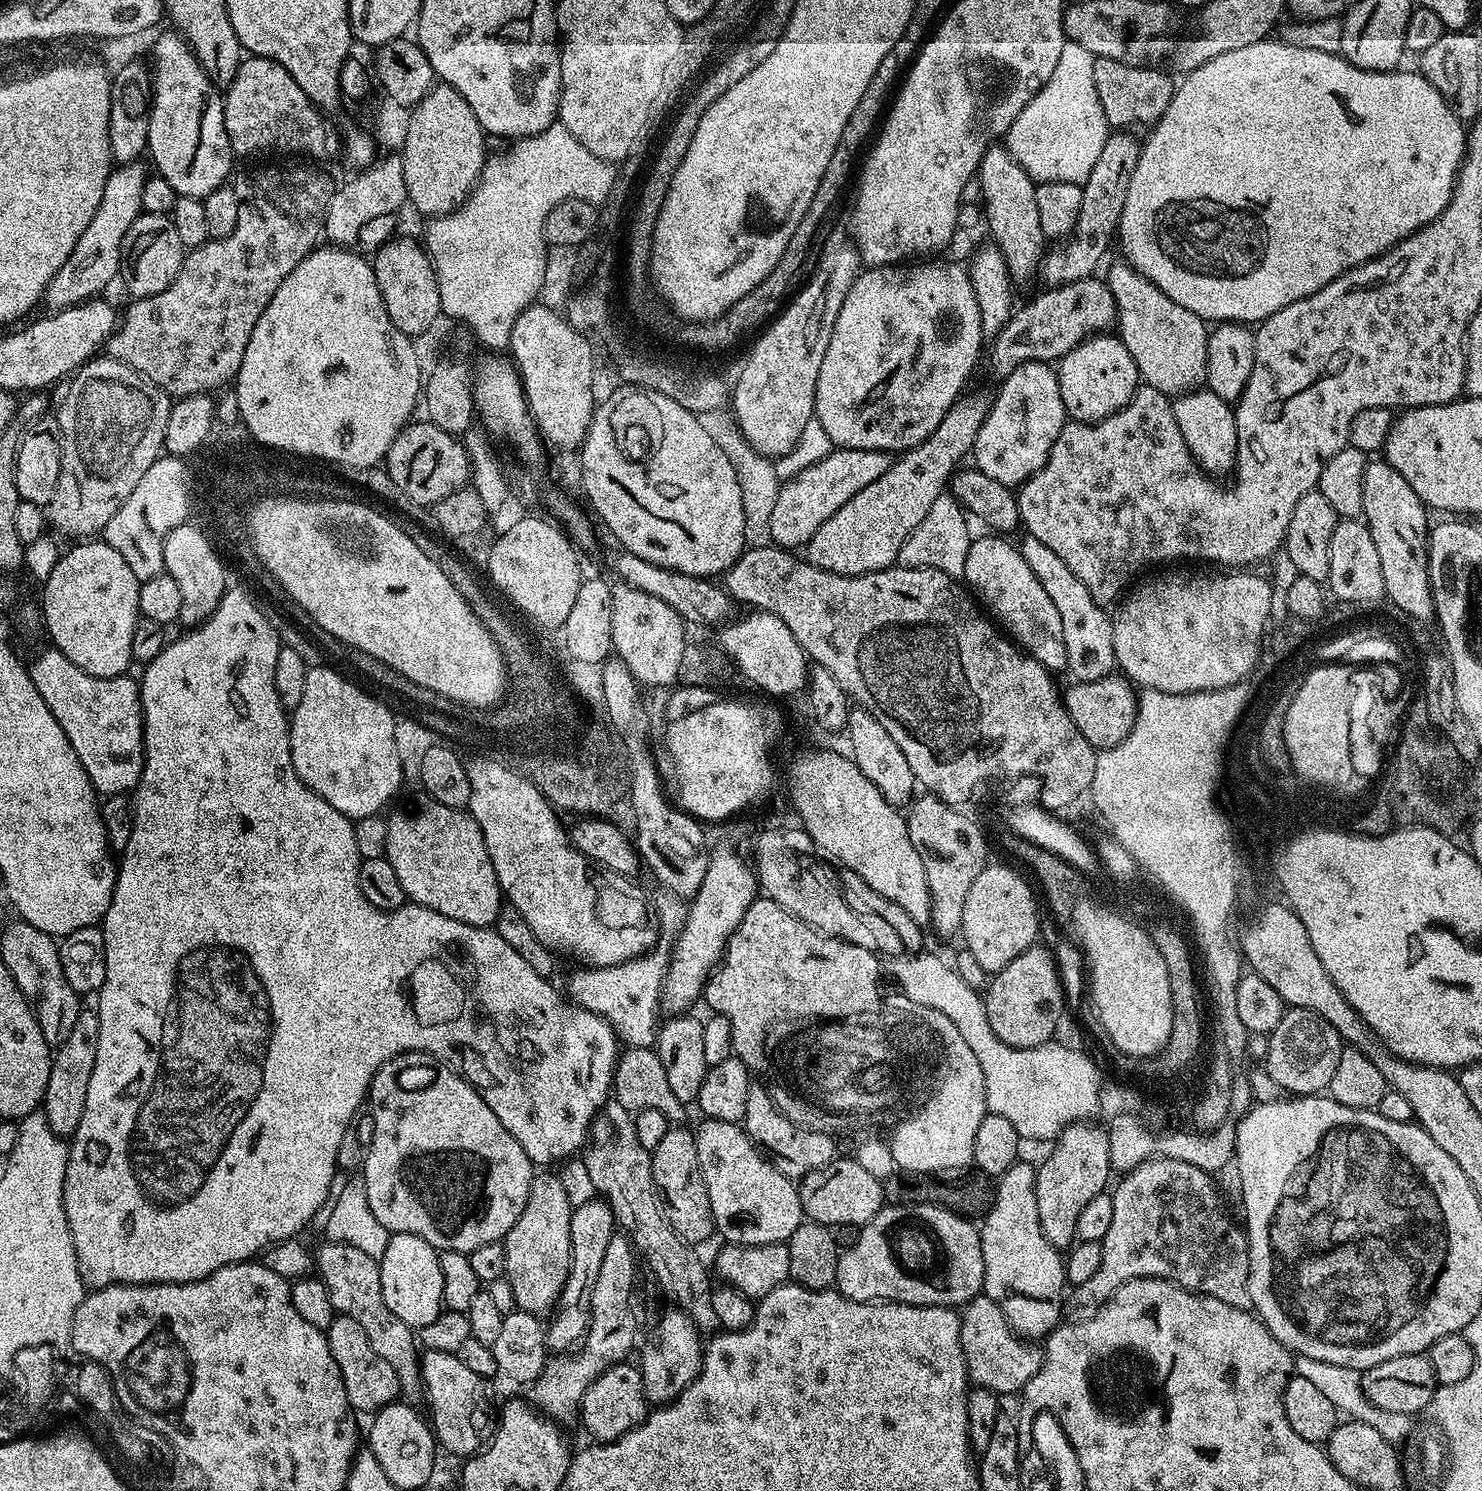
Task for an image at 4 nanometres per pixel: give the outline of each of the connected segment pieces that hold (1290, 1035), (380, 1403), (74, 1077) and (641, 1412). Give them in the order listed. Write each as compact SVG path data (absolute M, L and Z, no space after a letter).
M1289 1007L1277 1028L1267 1035L1268 1049L1262 1059L1262 1067L1282 1086L1286 1094L1292 1096L1315 1096L1328 1087L1334 1078L1338 1058L1343 1054L1345 1045L1338 1030L1327 1024L1314 1010Z
M337 1315L332 1325L326 1330L330 1354L334 1354L334 1362L338 1362L338 1370L342 1374L342 1382L346 1386L346 1398L350 1402L353 1413L368 1412L375 1414L386 1405L397 1403L401 1395L398 1374L394 1374L394 1366L390 1366L370 1346L370 1338L354 1318Z
M81 1010L66 1042L54 1052L50 1066L50 1082L46 1082L46 1094L42 1111L54 1134L71 1138L82 1122L82 1110L86 1110L86 1086L90 1086L90 1074L94 1074L94 1054L98 1054L98 1014L94 1010Z
M621 1362L607 1368L586 1390L578 1409L578 1420L584 1423L593 1441L609 1444L642 1424L649 1411L639 1367L632 1362Z

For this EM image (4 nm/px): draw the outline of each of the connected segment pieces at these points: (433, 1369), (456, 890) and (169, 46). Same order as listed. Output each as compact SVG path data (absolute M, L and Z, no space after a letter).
M425 1351L420 1356L420 1382L423 1403L428 1403L427 1419L436 1437L436 1443L452 1456L471 1458L480 1451L482 1445L492 1439L498 1423L498 1404L492 1401L492 1384L478 1374L471 1372L464 1363L458 1362L454 1352Z
M431 798L423 799L408 809L398 809L384 828L382 852L390 866L394 866L394 874L398 874L398 882L402 882L405 897L411 903L420 904L446 918L466 922L475 928L492 928L502 911L502 893L486 850L486 842L482 838L482 830L467 811L442 806L442 802Z
M175 30L162 33L153 42L150 71L154 77L154 91L148 109L150 134L147 155L152 156L156 163L155 171L166 178L170 186L174 186L177 196L209 196L233 175L234 153L224 125L224 98L221 89L212 83L188 41Z

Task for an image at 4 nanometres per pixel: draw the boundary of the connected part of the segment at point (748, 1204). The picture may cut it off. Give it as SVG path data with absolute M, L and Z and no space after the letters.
M707 1118L701 1121L701 1124L695 1125L694 1128L698 1146L698 1166L706 1182L706 1194L710 1194L710 1210L715 1231L719 1235L721 1232L728 1244L766 1246L787 1242L805 1219L797 1185L780 1173L779 1167L753 1144L739 1123L731 1124Z

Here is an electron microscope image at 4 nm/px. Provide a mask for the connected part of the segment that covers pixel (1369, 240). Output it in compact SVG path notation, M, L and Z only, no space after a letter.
M1269 38L1254 42L1254 46L1242 46L1242 50L1230 50L1230 54L1218 54L1210 62L1198 66L1195 70L1187 73L1183 77L1184 81L1179 81L1178 87L1172 93L1170 106L1162 114L1162 118L1156 124L1153 124L1147 133L1148 141L1143 141L1138 158L1138 166L1134 166L1134 178L1130 178L1130 191L1126 194L1126 206L1122 209L1122 218L1118 229L1118 248L1124 251L1123 259L1131 264L1134 270L1141 272L1166 298L1174 298L1178 306L1186 306L1194 314L1198 314L1205 322L1239 322L1245 326L1255 325L1257 322L1270 318L1270 314L1278 314L1286 306L1322 290L1334 278L1338 278L1343 272L1349 272L1351 268L1357 268L1367 260L1373 260L1382 252L1389 252L1400 240L1405 240L1407 236L1412 236L1419 228L1434 222L1446 210L1446 206L1452 197L1452 191L1456 188L1456 181L1460 175L1460 163L1464 161L1464 141L1466 139L1466 128L1459 118L1454 114L1454 110L1434 90L1434 86L1421 76L1419 71L1404 72L1405 70L1393 70L1390 72L1367 72L1361 68L1355 68L1349 60L1344 59L1339 54L1322 54L1322 50L1306 50L1306 46L1290 46L1278 38Z

